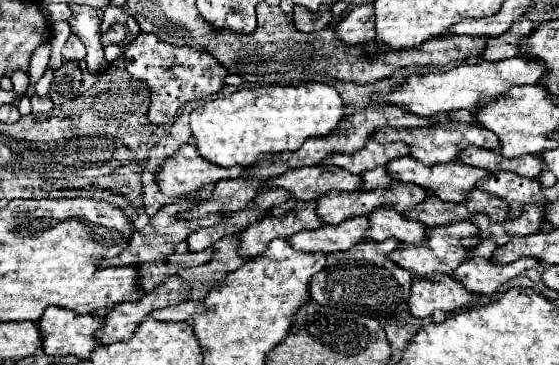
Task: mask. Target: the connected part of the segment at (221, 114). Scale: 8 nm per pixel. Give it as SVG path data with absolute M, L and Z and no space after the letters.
M305 83L299 87L267 85L241 89L231 97L213 99L191 111L191 131L201 157L221 167L253 167L261 157L297 151L309 137L333 133L345 117L345 103L335 87Z

